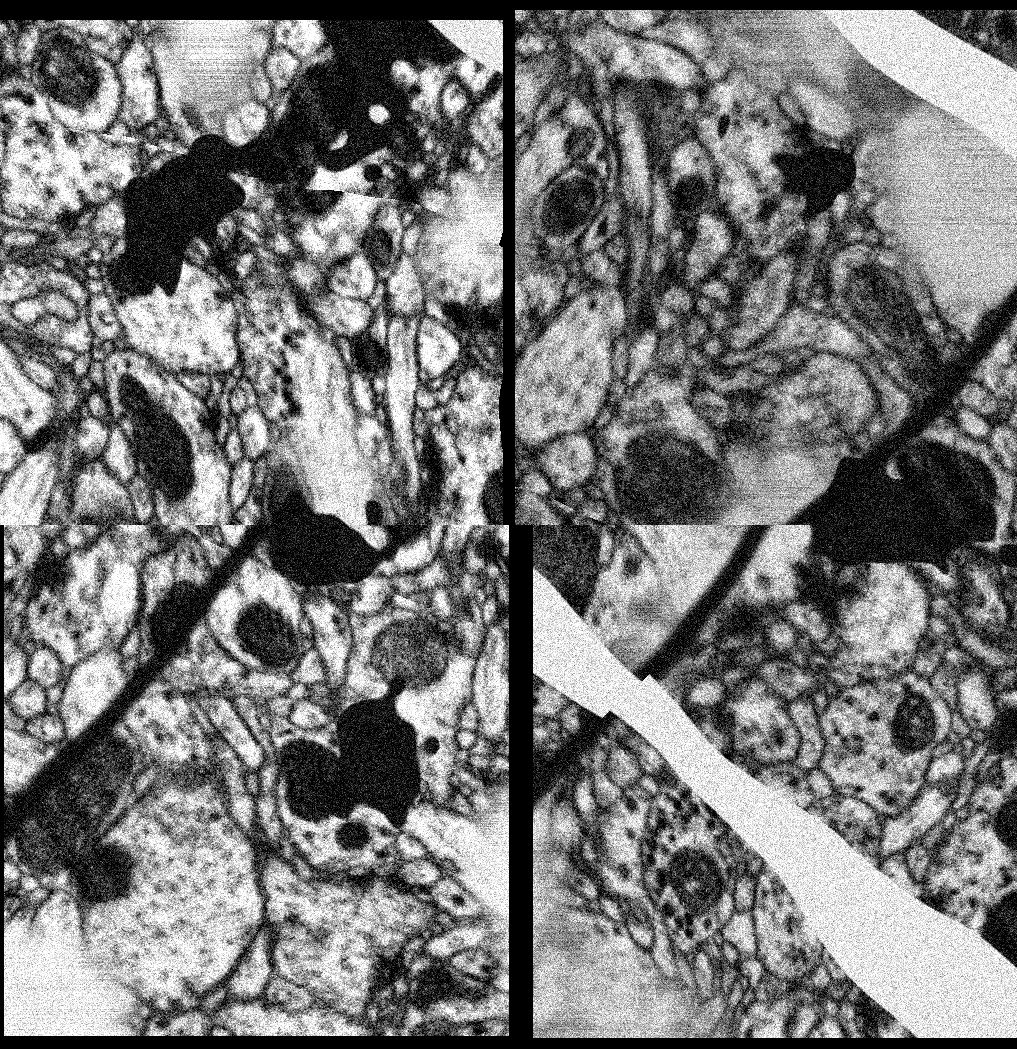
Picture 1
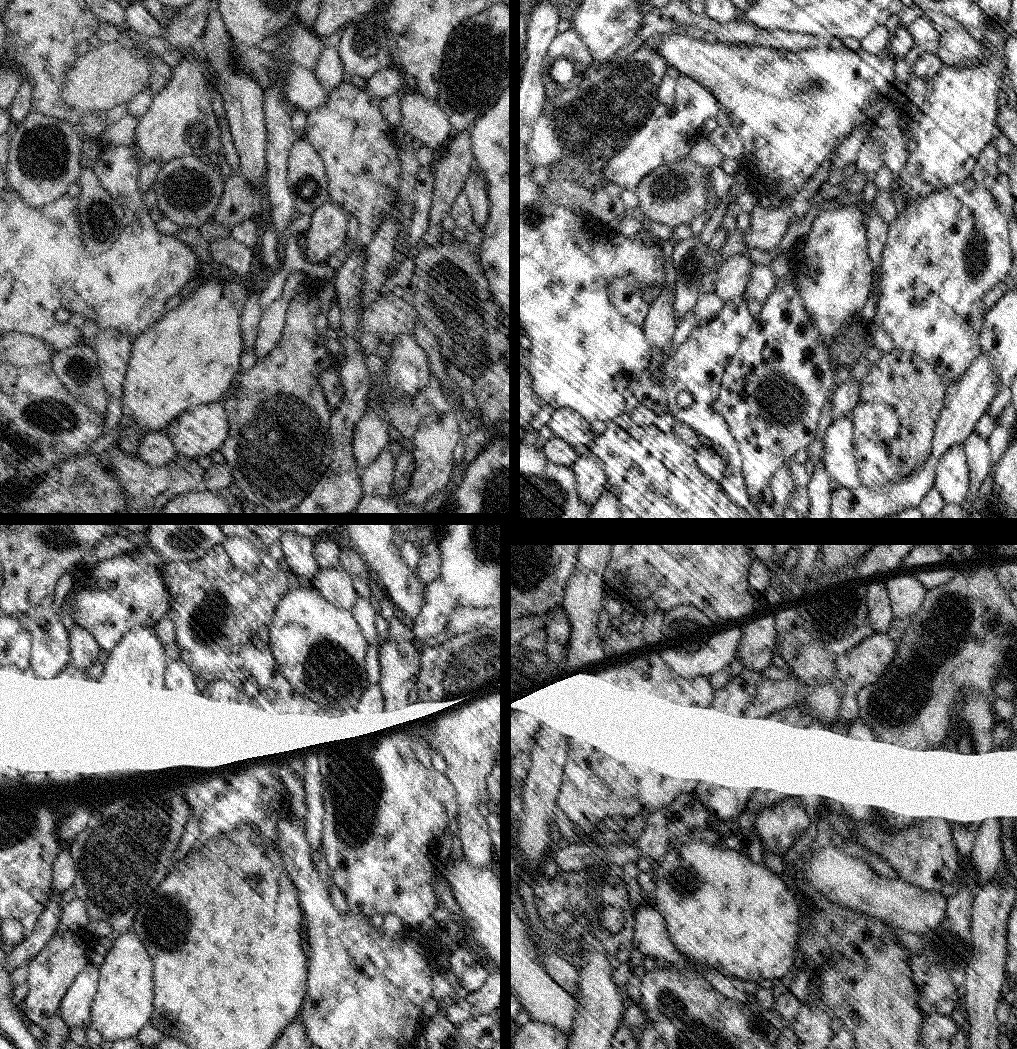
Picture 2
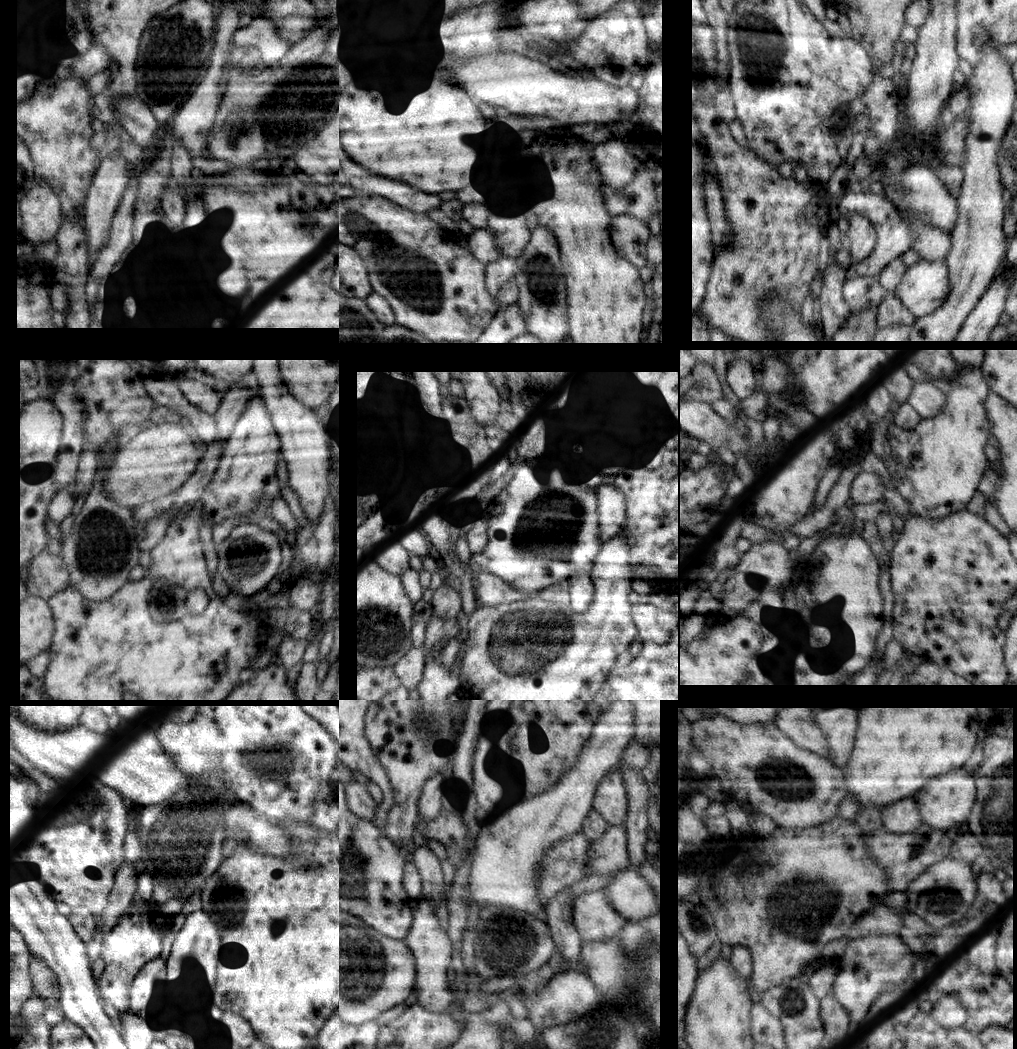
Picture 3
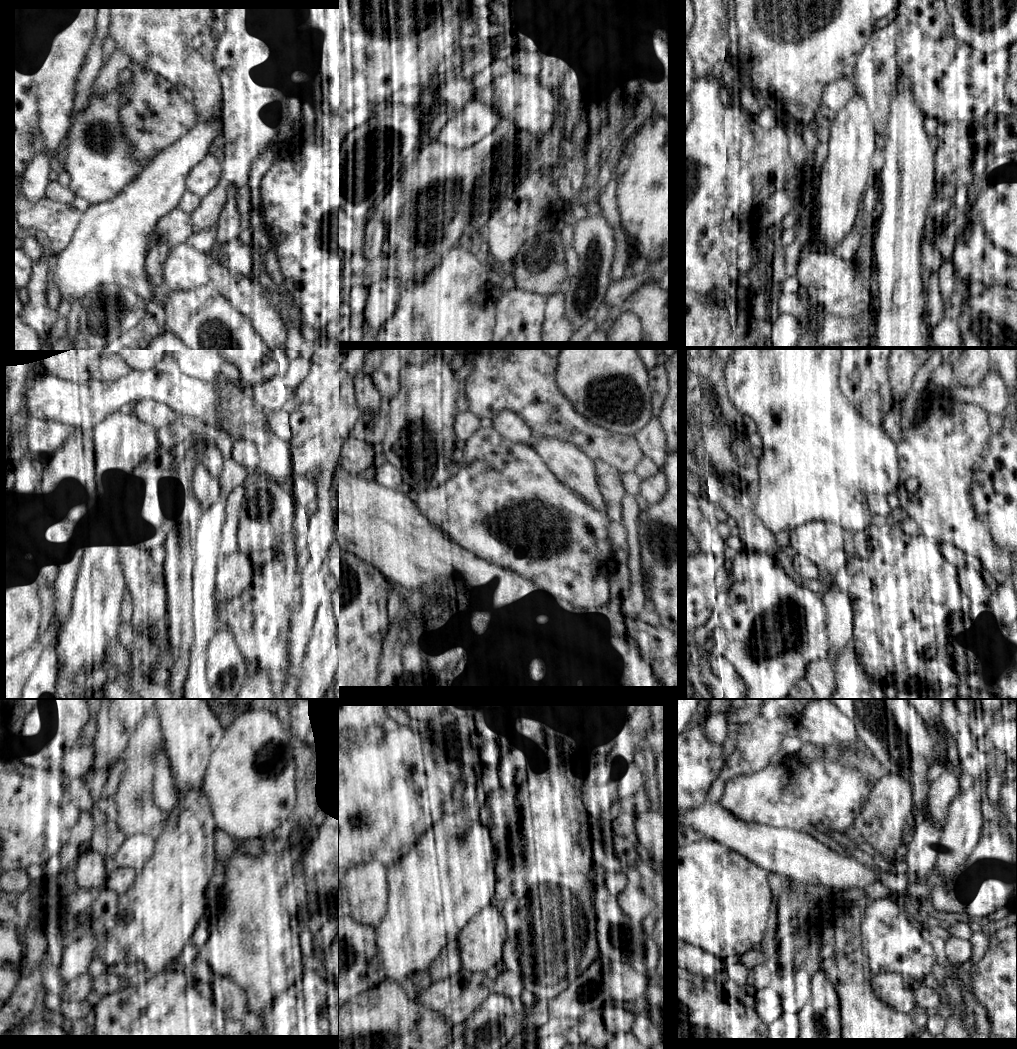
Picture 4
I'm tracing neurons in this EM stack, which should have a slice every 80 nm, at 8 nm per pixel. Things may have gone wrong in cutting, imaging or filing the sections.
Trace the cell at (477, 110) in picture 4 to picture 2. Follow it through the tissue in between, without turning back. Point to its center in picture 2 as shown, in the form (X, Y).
(569, 44)

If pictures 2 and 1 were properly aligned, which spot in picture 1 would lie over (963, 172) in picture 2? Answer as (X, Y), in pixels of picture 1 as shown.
(899, 655)

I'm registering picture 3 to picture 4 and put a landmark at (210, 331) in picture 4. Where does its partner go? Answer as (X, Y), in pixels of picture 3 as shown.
(623, 980)

